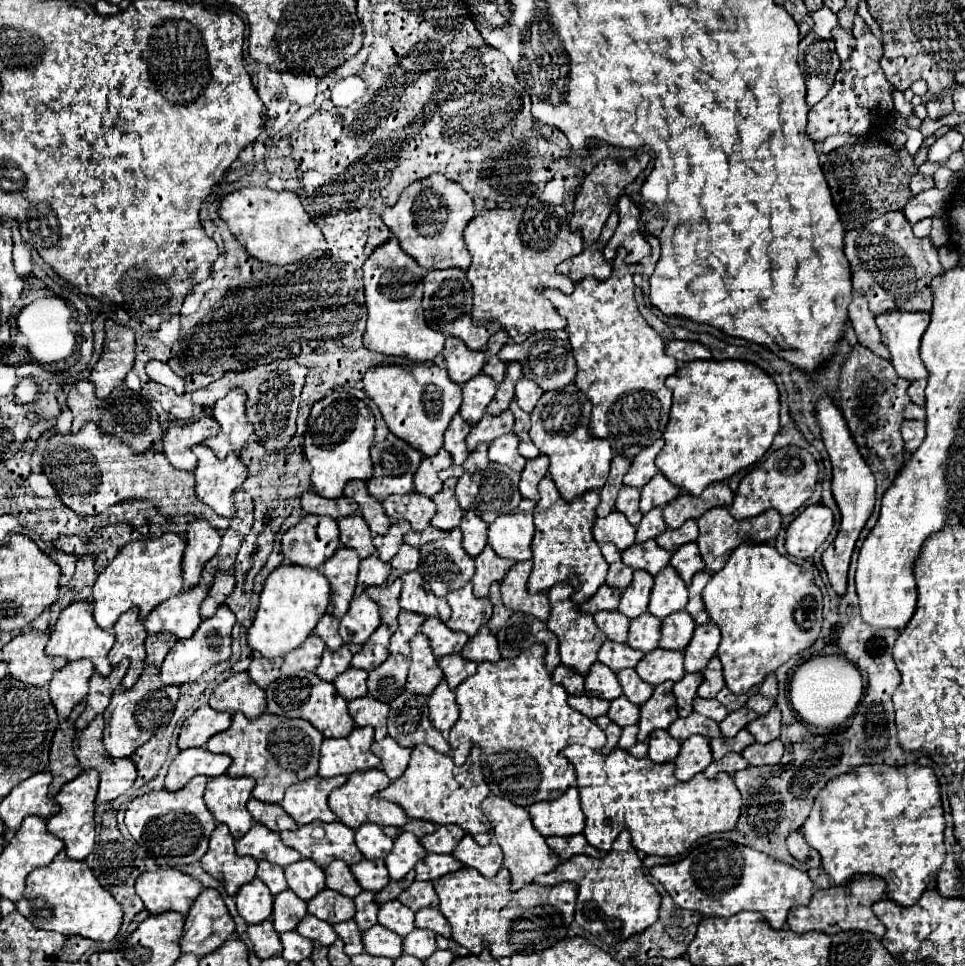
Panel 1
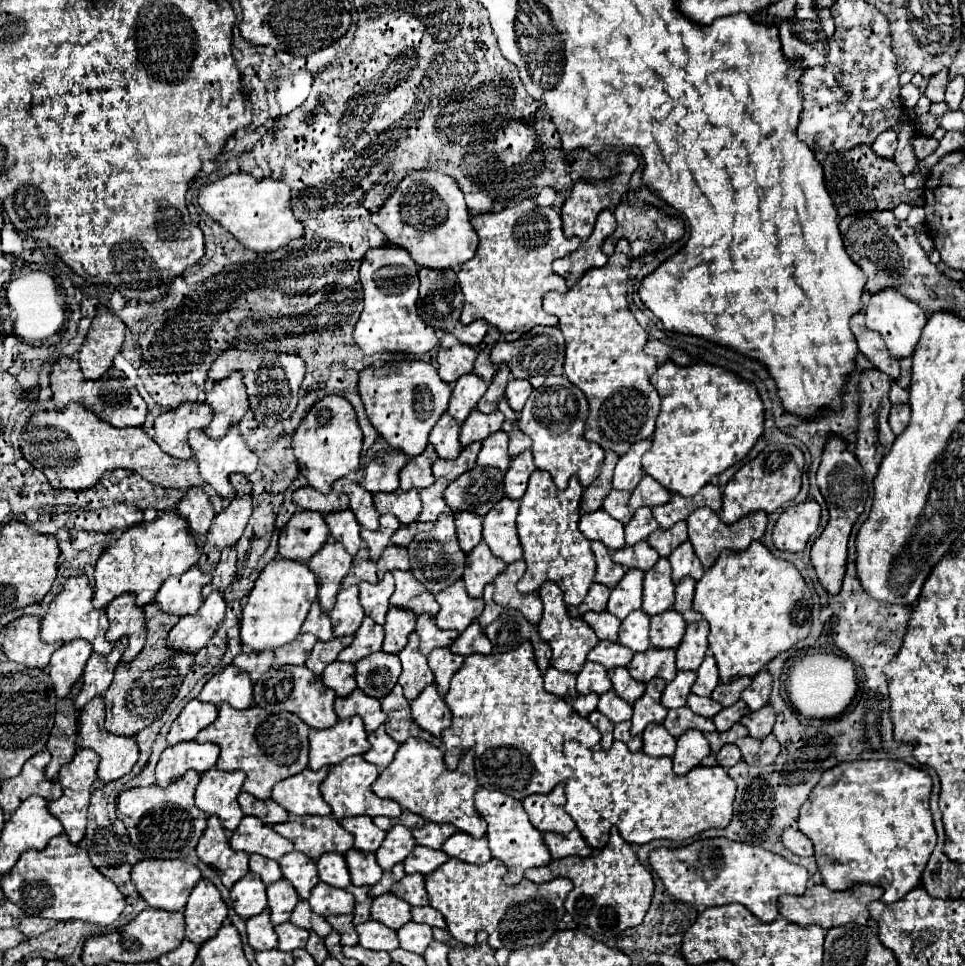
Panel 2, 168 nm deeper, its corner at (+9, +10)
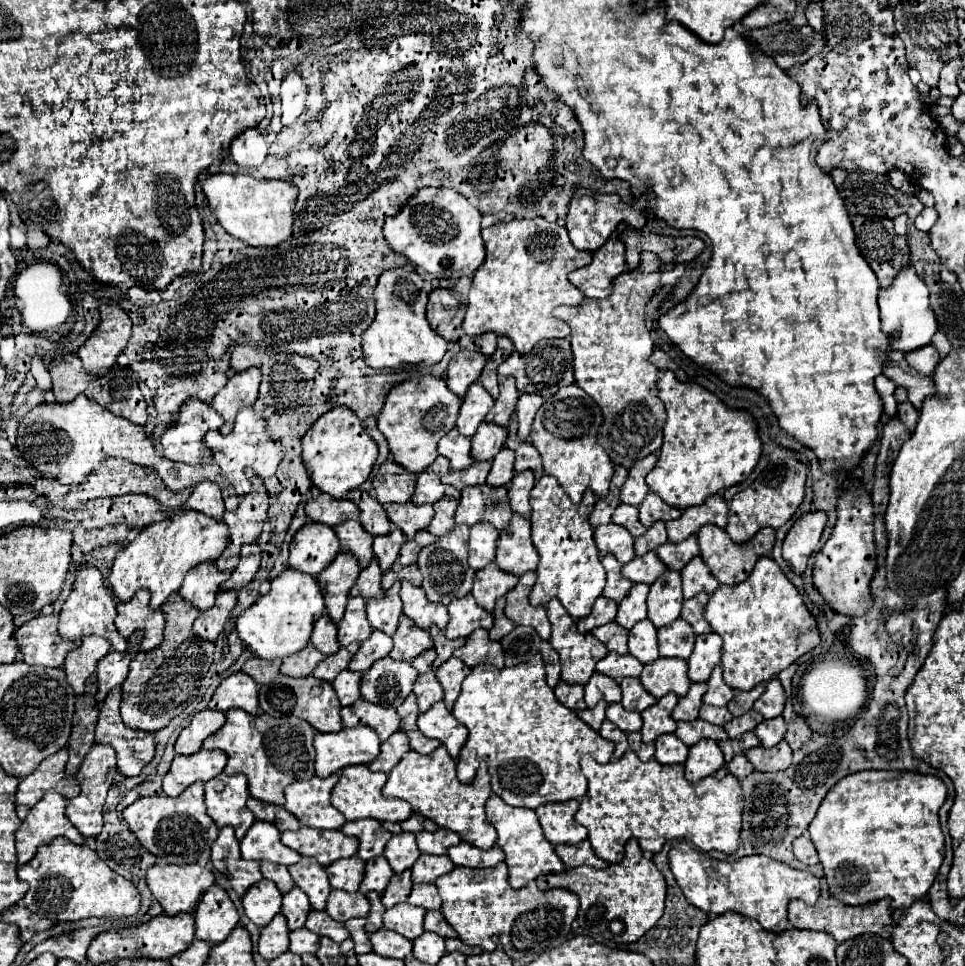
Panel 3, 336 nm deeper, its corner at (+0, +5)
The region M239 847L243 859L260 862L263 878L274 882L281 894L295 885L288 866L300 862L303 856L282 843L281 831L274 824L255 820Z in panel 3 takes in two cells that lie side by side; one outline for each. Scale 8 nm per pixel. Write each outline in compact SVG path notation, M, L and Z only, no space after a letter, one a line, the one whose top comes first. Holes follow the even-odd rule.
M255 820L246 836L239 841L243 859L270 861L288 867L300 862L302 855L282 843L281 831L272 823Z
M264 861L260 862L260 871L263 878L275 883L281 894L287 893L295 885L288 871L288 867L284 865Z

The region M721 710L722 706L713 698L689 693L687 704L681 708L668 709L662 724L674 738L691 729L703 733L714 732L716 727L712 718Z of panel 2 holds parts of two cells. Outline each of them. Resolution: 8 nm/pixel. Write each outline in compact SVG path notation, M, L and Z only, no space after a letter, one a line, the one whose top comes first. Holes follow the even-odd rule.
M689 693L686 705L698 716L710 719L714 718L714 716L722 710L722 706L720 706L716 700L713 700L713 698L697 696L692 693Z
M687 705L681 708L668 709L662 724L674 738L679 738L684 732L691 729L697 729L703 733L716 731L713 719L698 716Z

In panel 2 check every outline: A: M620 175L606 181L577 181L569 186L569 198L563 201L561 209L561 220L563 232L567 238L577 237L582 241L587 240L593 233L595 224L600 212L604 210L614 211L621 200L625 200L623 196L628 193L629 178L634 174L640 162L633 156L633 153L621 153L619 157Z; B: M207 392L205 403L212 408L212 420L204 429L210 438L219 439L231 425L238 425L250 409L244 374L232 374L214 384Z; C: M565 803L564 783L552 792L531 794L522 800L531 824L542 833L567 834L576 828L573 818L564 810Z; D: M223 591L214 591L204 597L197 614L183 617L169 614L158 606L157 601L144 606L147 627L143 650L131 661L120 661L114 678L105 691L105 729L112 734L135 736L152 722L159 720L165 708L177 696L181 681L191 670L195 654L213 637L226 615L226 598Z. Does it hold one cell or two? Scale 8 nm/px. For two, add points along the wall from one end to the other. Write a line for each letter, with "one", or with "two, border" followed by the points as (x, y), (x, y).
A: one
B: one
C: one
D: two, border (180, 617), (169, 630), (167, 643), (175, 649), (188, 651), (194, 655)

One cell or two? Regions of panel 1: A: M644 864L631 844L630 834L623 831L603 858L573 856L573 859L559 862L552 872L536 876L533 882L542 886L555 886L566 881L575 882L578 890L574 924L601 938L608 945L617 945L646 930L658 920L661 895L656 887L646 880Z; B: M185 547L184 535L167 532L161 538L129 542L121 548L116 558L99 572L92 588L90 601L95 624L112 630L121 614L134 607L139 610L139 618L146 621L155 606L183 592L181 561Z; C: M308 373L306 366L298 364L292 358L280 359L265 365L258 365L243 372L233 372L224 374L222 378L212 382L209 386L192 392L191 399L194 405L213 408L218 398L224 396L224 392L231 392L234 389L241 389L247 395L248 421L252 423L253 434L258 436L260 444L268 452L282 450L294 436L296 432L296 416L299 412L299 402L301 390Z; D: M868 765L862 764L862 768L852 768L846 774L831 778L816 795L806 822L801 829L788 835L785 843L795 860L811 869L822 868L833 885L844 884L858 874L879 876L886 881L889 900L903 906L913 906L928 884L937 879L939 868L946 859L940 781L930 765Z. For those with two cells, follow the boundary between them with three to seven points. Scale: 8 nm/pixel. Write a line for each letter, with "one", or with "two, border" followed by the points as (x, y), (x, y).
A: one
B: one
C: one
D: two, border (801, 829), (800, 831), (805, 841), (819, 854), (822, 867)

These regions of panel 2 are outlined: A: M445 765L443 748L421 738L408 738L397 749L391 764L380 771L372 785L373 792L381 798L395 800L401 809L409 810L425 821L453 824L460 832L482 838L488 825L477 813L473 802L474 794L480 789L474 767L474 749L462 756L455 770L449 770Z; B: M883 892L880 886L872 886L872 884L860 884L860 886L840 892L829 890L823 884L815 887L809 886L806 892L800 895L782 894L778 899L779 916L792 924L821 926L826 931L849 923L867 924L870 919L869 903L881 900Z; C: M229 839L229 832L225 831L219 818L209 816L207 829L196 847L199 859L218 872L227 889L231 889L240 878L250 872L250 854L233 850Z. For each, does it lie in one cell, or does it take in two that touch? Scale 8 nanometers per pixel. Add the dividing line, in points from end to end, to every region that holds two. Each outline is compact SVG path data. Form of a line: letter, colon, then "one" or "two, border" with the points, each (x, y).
A: one
B: one
C: one

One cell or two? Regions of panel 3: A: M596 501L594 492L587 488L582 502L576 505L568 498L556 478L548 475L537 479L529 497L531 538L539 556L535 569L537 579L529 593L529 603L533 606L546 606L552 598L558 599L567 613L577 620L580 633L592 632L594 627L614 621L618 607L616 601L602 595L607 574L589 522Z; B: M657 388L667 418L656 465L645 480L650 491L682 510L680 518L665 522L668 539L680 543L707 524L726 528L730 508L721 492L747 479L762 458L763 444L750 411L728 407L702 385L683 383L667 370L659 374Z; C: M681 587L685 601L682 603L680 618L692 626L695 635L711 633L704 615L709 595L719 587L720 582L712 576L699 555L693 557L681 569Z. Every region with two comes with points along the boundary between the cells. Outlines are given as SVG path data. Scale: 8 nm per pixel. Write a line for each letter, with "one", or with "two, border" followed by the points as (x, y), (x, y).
A: two, border (601, 595), (594, 601), (588, 614), (577, 620)
B: two, border (720, 494), (711, 494), (703, 502), (687, 506), (682, 510)
C: two, border (708, 596), (701, 592), (685, 599)

